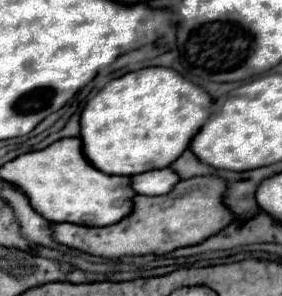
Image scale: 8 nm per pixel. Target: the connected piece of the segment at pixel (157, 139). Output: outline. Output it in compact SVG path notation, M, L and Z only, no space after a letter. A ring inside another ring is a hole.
M147 67L139 71L131 71L119 79L109 81L95 97L91 97L81 113L81 143L85 159L103 173L109 175L137 175L153 169L163 169L181 155L189 147L189 139L201 129L205 123L205 115L209 115L211 97L197 87L195 83L181 77L177 71L169 67Z

